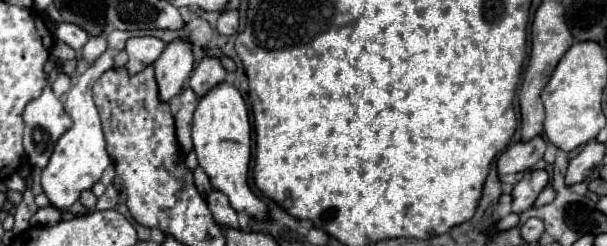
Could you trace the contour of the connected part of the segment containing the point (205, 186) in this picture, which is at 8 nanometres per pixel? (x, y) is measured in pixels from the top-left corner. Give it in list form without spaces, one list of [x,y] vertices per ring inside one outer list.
[[[197,166],[195,170],[193,170],[193,176],[195,176],[195,186],[197,186],[197,190],[203,194],[203,198],[211,192],[211,182],[209,182],[209,176],[205,174],[205,170],[201,168],[201,166]]]

